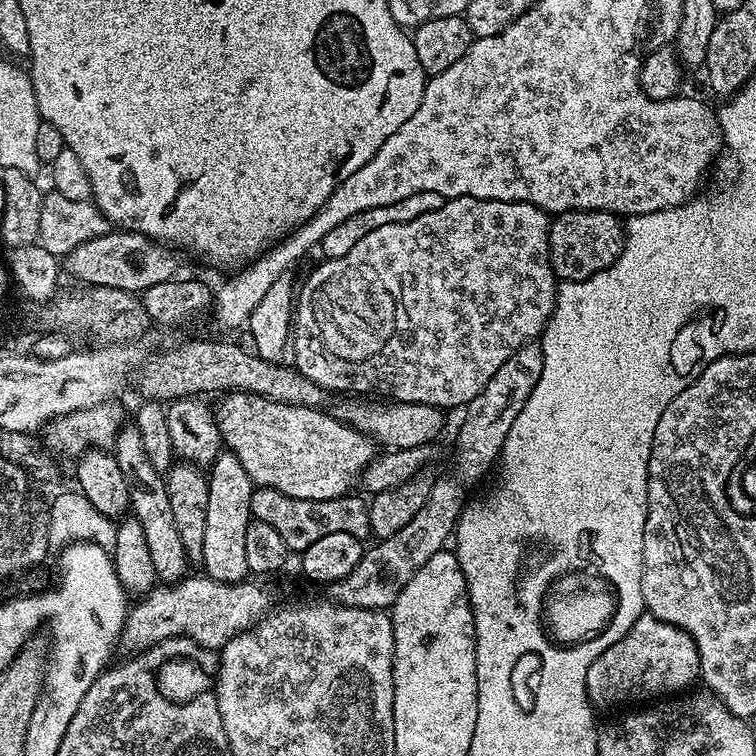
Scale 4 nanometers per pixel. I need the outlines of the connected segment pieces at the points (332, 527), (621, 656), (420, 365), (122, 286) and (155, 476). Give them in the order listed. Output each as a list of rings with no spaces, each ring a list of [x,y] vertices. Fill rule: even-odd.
[[[257,487],[250,498],[250,510],[253,520],[266,522],[286,542],[289,553],[305,552],[318,538],[325,534],[354,534],[361,538],[369,535],[369,505],[363,495],[349,494],[330,498],[329,500],[307,500],[306,498],[290,498],[290,494],[282,494],[273,488]]]
[[[645,614],[637,618],[618,642],[606,646],[606,650],[590,662],[590,670],[586,670],[586,694],[597,709],[616,708],[631,700],[656,702],[683,693],[699,680],[700,655],[694,638],[670,622],[655,620]]]
[[[458,196],[445,199],[442,207],[438,210],[430,210],[430,214],[422,214],[422,218],[414,218],[410,222],[394,222],[390,226],[378,226],[378,230],[370,230],[370,234],[366,234],[366,238],[362,238],[362,242],[358,242],[358,246],[354,246],[354,250],[350,250],[350,254],[342,254],[342,258],[334,258],[333,260],[325,259],[323,261],[324,264],[318,265],[309,274],[308,281],[304,285],[302,283],[299,285],[298,295],[295,297],[294,303],[294,327],[291,329],[290,335],[290,352],[292,356],[293,354],[296,355],[296,360],[294,360],[295,368],[306,378],[310,378],[310,382],[314,382],[328,394],[332,394],[332,392],[344,392],[340,394],[371,394],[373,397],[387,398],[389,401],[398,404],[425,404],[441,410],[449,410],[448,408],[463,409],[483,390],[486,382],[490,382],[490,378],[494,378],[494,374],[498,374],[498,366],[502,366],[502,362],[506,362],[506,358],[513,356],[522,345],[535,341],[543,333],[549,318],[552,316],[552,311],[556,305],[558,277],[553,274],[552,264],[548,261],[549,223],[549,213],[543,212],[541,208],[533,204],[502,202],[501,200],[479,200],[473,196]]]
[[[109,230],[102,238],[90,238],[90,242],[82,242],[82,246],[74,246],[70,254],[63,257],[63,271],[69,272],[84,286],[110,286],[114,290],[126,290],[133,294],[142,294],[150,286],[158,286],[158,282],[166,282],[177,275],[176,267],[180,260],[169,245],[151,240],[137,232]]]
[[[135,426],[125,427],[121,431],[120,439],[114,446],[114,455],[130,490],[128,506],[131,515],[146,534],[146,542],[154,561],[156,579],[161,585],[176,584],[189,575],[190,561],[186,554],[186,546],[182,546],[182,537],[178,535],[174,513],[170,511],[170,494],[166,494],[165,477],[158,470],[154,470],[150,458],[146,458],[142,438]]]

